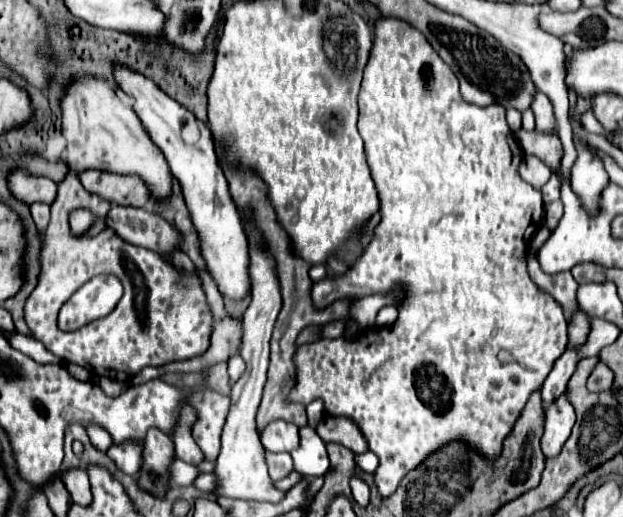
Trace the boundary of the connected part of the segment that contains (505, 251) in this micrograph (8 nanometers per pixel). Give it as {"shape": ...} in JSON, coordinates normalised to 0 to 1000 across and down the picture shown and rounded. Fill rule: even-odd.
{"shape":[[[610,31],[600,43],[600,89],[594,97],[591,124],[584,132],[584,155],[575,186],[575,205],[578,205],[578,232],[575,232],[575,251],[578,263],[584,267],[587,282],[587,302],[591,317],[597,329],[597,344],[607,364],[610,379],[610,406],[613,406],[613,429],[607,433],[600,468],[591,476],[584,495],[559,522],[555,534],[546,538],[520,538],[501,553],[501,580],[507,600],[520,600],[533,584],[555,576],[555,573],[594,573],[607,565],[626,561],[632,545],[645,545],[652,553],[652,565],[658,576],[652,576],[652,592],[639,603],[639,619],[629,631],[620,634],[600,634],[600,638],[578,638],[578,650],[571,650],[565,662],[552,654],[517,654],[514,662],[482,669],[475,681],[475,747],[465,758],[465,778],[485,778],[494,781],[507,770],[517,770],[523,789],[523,801],[533,805],[559,805],[565,809],[581,839],[591,847],[594,870],[607,878],[610,901],[600,917],[604,940],[613,959],[632,956],[639,944],[639,932],[690,878],[690,870],[709,863],[709,855],[719,855],[722,847],[754,847],[774,878],[799,878],[806,870],[806,847],[819,836],[819,824],[825,824],[831,801],[838,797],[838,785],[851,770],[857,754],[864,754],[886,716],[889,700],[899,692],[902,677],[909,677],[912,665],[912,638],[909,638],[909,619],[902,607],[902,596],[896,584],[886,584],[880,569],[870,569],[857,545],[851,545],[848,522],[844,522],[844,487],[848,487],[848,464],[854,460],[857,445],[864,445],[864,433],[870,433],[870,379],[867,368],[857,368],[851,356],[838,352],[831,337],[831,321],[838,313],[838,286],[831,282],[825,259],[819,255],[812,240],[812,213],[806,205],[764,205],[751,201],[738,186],[735,170],[735,151],[729,139],[709,120],[709,112],[700,104],[700,97],[684,81],[681,66],[658,50],[648,39],[639,39],[632,31]],[[857,402],[867,402],[867,418],[857,418]]]}

